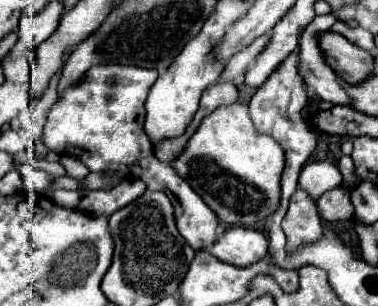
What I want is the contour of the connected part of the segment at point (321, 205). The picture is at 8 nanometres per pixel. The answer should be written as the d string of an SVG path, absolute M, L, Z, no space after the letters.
M338 185L336 189L330 189L324 193L316 205L326 221L351 220L354 216L354 205L350 201L352 187L350 185Z

